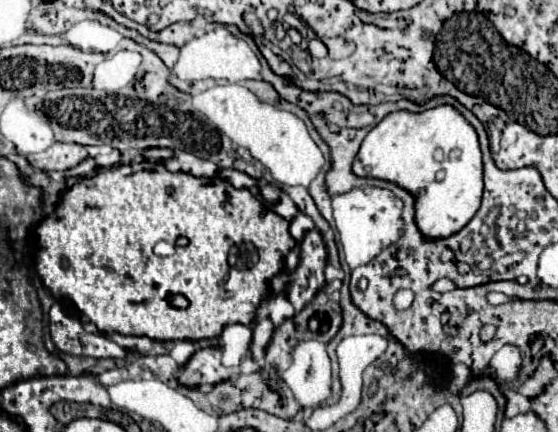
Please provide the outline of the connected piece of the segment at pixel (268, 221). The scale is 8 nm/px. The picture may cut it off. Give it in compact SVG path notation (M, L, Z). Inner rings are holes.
M141 161L135 165L121 165L121 167L111 167L111 169L101 169L95 177L85 177L79 179L67 193L63 193L57 209L43 219L43 223L37 227L37 237L39 237L39 253L37 253L37 273L41 275L43 283L51 289L55 299L63 305L67 313L75 311L79 319L91 321L97 325L101 333L121 333L121 335L147 335L149 339L155 341L177 341L177 339L213 339L219 337L225 325L231 323L241 323L241 325L251 325L257 307L261 301L271 297L271 279L281 273L285 265L287 253L297 245L297 241L289 233L289 221L273 213L269 207L265 207L257 197L253 197L247 189L235 189L231 183L223 181L221 177L207 179L207 177L193 177L189 173L171 173L163 165L151 165L149 161ZM183 235L189 239L187 247L175 247L175 253L169 257L159 257L153 253L155 243L159 241L169 241L175 245L177 237ZM171 295L183 295L189 299L187 309L171 307L169 297Z

